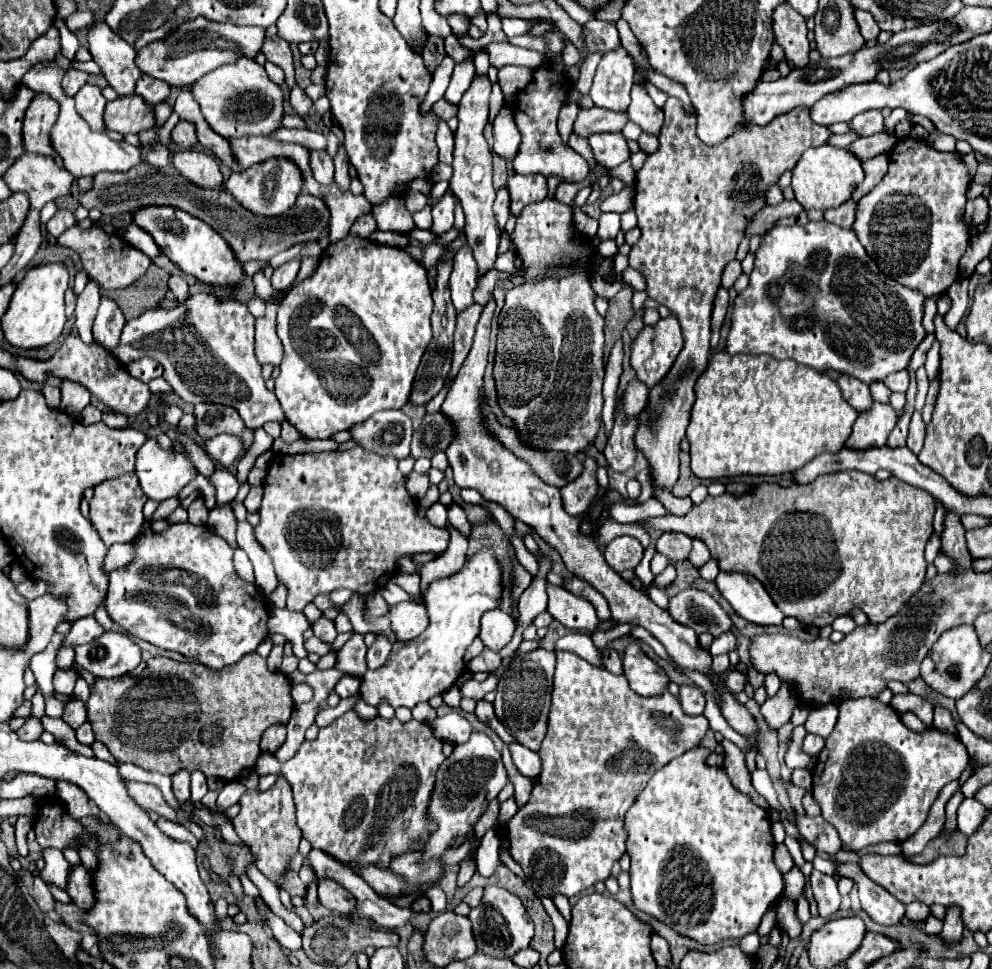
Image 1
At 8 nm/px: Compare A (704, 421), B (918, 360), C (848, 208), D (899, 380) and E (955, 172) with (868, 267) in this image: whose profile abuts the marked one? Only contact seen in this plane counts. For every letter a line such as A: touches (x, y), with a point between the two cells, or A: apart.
A: touches (775, 358)
B: touches (914, 351)
C: touches (837, 225)
D: touches (893, 372)
E: touches (881, 270)

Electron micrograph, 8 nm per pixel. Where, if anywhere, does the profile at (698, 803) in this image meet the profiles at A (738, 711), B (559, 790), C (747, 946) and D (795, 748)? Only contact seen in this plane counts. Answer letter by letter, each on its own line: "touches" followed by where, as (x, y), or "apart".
A: apart
B: touches (645, 787)
C: touches (746, 935)
D: apart

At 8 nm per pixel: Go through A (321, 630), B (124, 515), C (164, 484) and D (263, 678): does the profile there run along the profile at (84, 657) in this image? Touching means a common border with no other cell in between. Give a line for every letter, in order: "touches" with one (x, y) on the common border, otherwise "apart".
A: apart
B: apart
C: apart
D: touches (113, 677)

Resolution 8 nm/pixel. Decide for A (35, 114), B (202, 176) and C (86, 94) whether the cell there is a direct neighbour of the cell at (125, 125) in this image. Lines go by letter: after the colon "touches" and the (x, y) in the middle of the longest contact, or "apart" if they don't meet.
A: apart
B: apart
C: touches (103, 115)

